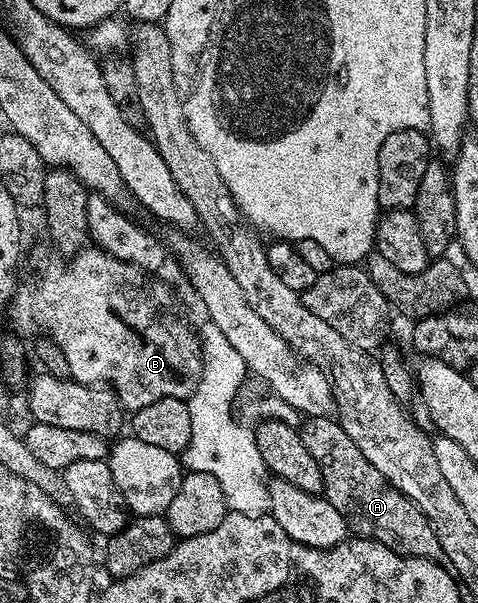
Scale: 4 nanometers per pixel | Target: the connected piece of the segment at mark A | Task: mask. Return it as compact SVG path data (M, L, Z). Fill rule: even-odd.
M312 415L302 421L303 427L298 428L300 441L304 443L310 457L317 461L323 482L322 494L329 501L329 505L333 505L333 509L337 509L337 513L345 517L348 528L356 536L377 541L393 549L398 555L412 555L436 561L443 559L441 541L437 541L437 532L432 523L417 509L413 501L406 499L392 483L381 477L381 473L377 473L377 469L373 469L373 465L369 465L369 461L365 461L365 453L361 453L357 445L353 445L349 433L345 433L345 429L338 421L325 415Z

